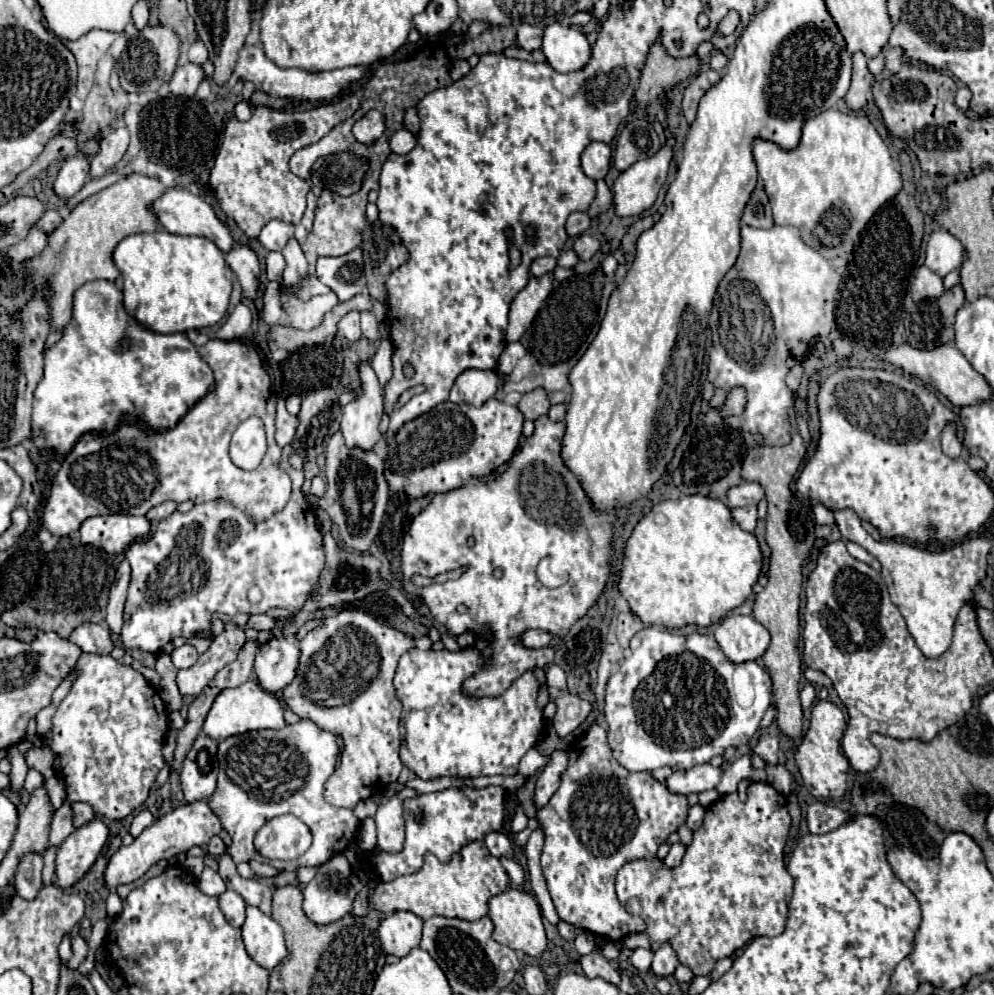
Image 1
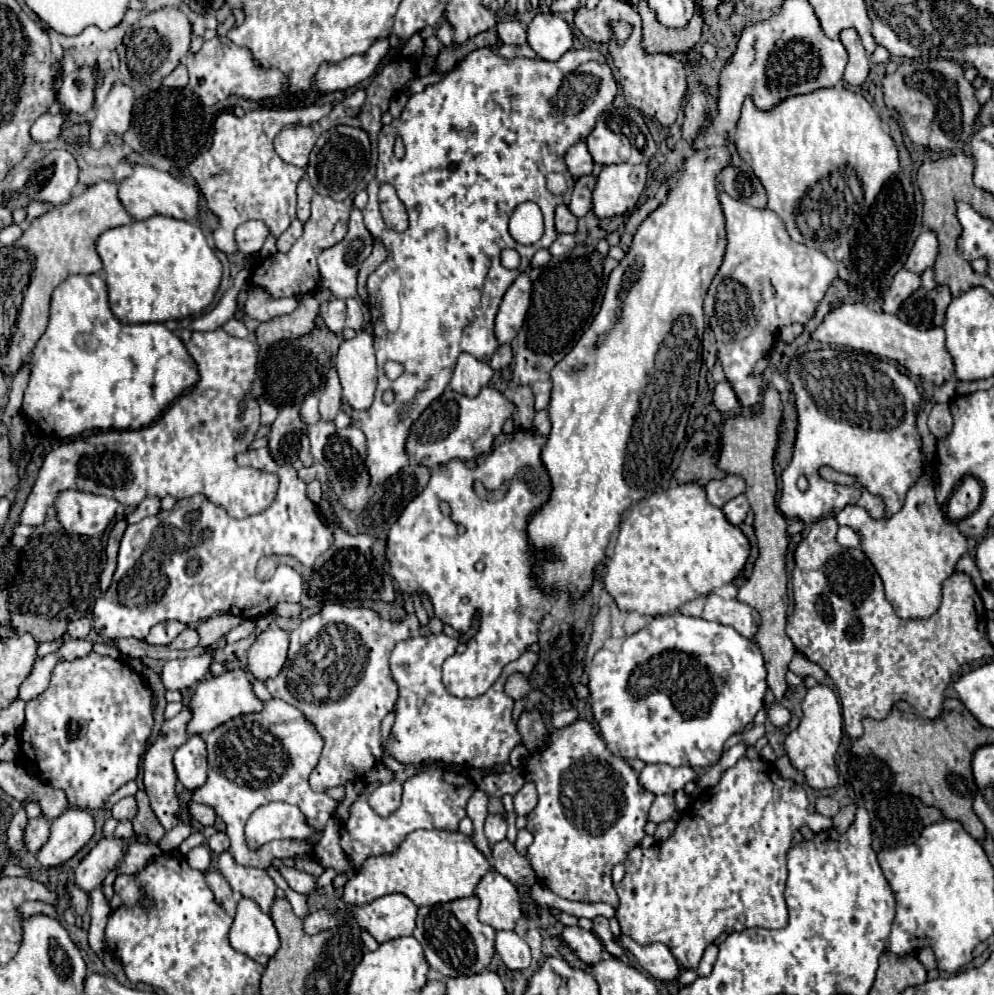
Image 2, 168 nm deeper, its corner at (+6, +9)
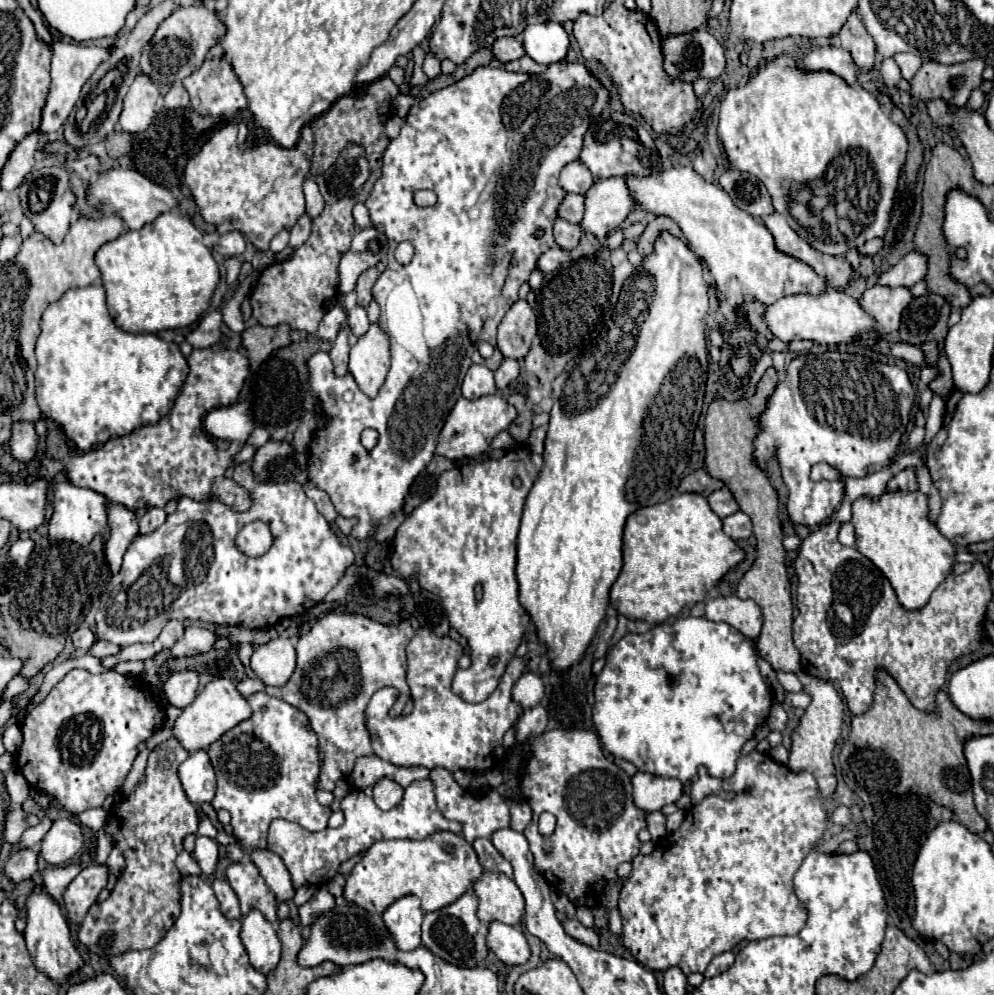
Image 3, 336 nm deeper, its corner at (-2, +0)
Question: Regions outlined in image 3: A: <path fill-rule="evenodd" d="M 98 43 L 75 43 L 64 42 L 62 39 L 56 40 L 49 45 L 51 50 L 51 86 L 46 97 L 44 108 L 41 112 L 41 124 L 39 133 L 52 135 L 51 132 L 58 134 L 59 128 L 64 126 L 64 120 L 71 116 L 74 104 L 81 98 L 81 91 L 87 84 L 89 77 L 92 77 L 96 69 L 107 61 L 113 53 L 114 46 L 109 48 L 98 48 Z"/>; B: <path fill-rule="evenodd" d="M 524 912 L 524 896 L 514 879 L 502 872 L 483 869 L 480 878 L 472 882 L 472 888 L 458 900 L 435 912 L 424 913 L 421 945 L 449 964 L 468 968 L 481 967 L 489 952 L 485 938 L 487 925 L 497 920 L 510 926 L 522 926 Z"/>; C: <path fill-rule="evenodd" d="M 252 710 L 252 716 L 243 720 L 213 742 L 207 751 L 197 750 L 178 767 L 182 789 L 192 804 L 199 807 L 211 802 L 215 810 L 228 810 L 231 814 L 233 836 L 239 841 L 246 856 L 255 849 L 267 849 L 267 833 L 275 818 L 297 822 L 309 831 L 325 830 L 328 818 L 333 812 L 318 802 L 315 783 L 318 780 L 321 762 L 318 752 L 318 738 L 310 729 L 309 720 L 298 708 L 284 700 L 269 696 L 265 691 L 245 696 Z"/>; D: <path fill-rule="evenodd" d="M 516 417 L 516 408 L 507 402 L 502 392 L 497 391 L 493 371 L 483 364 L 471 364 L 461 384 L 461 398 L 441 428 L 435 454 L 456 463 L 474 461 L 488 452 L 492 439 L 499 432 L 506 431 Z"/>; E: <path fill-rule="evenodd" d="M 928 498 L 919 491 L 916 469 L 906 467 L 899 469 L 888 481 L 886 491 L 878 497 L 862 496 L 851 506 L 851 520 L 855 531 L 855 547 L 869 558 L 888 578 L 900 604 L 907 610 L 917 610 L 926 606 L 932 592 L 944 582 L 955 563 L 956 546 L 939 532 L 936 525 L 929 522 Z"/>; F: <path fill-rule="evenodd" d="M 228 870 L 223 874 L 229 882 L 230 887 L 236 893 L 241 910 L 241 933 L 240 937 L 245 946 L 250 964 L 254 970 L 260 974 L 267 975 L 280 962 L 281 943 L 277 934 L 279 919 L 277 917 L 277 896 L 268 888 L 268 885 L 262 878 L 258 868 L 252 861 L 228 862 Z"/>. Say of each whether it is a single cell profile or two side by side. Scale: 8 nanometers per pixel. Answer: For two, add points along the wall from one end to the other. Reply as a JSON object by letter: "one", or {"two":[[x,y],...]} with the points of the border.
{"A":"one","B":{"two":[[471,888],[477,900],[477,917],[486,925]]},"C":{"two":[[207,751],[206,753],[213,767],[216,779],[216,787],[211,801]]},"D":{"two":[[497,392],[480,395],[472,399],[461,397]]},"E":{"two":[[886,491],[899,488],[918,491]]},"F":{"two":[[241,917],[251,909],[257,909],[275,928]]}}

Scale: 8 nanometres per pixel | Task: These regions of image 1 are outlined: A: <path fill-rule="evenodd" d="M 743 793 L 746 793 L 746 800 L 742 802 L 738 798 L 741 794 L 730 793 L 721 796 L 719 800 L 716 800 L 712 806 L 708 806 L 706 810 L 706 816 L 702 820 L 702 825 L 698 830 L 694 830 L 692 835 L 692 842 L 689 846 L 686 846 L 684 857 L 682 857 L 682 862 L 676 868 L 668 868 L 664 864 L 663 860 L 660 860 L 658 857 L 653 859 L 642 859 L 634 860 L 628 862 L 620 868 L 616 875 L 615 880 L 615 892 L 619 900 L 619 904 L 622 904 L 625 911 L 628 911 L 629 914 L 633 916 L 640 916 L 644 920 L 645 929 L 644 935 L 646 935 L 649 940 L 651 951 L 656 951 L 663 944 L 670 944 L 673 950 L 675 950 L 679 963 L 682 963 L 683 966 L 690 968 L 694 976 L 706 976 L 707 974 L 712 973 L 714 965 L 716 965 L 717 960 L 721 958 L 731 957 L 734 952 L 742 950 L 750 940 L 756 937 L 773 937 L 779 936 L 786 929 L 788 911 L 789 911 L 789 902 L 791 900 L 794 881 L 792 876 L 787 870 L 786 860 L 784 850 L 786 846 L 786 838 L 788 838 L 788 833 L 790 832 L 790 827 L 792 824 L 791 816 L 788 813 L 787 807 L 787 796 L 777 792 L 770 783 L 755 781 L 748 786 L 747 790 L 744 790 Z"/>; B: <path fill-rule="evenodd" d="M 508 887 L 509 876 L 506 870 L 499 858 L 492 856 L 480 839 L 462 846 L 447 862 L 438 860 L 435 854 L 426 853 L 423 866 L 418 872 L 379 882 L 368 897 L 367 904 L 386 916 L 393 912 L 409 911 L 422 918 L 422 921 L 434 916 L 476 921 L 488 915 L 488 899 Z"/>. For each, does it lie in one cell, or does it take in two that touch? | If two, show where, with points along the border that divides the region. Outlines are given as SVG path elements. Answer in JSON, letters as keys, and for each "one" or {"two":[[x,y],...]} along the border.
{"A":"one","B":"one"}

